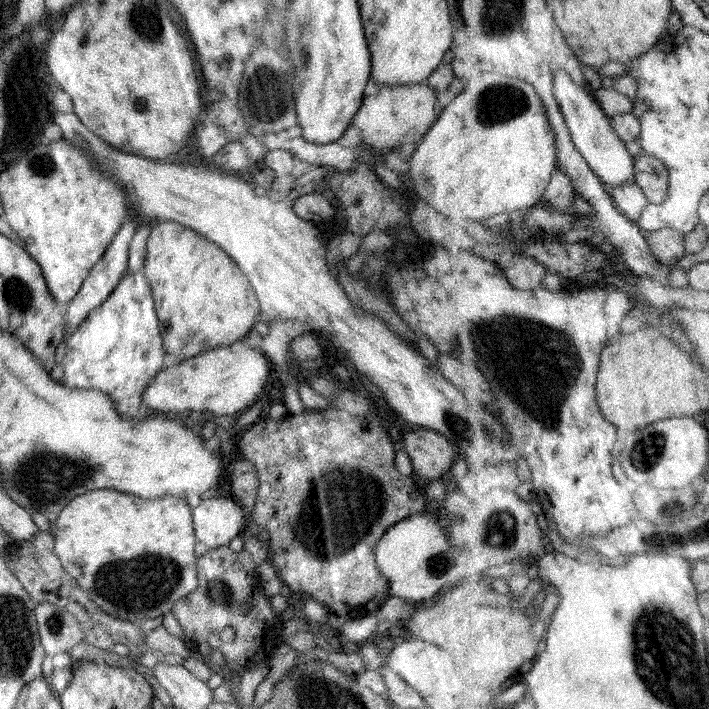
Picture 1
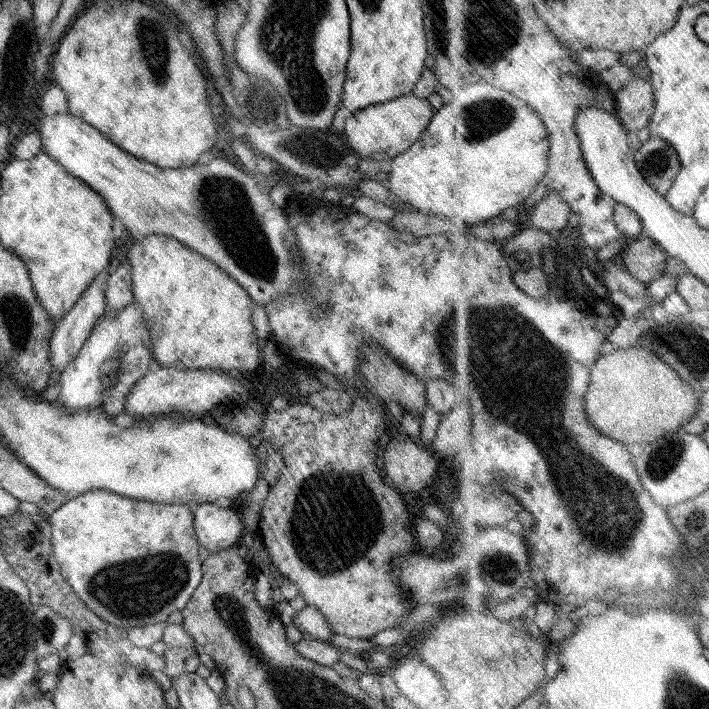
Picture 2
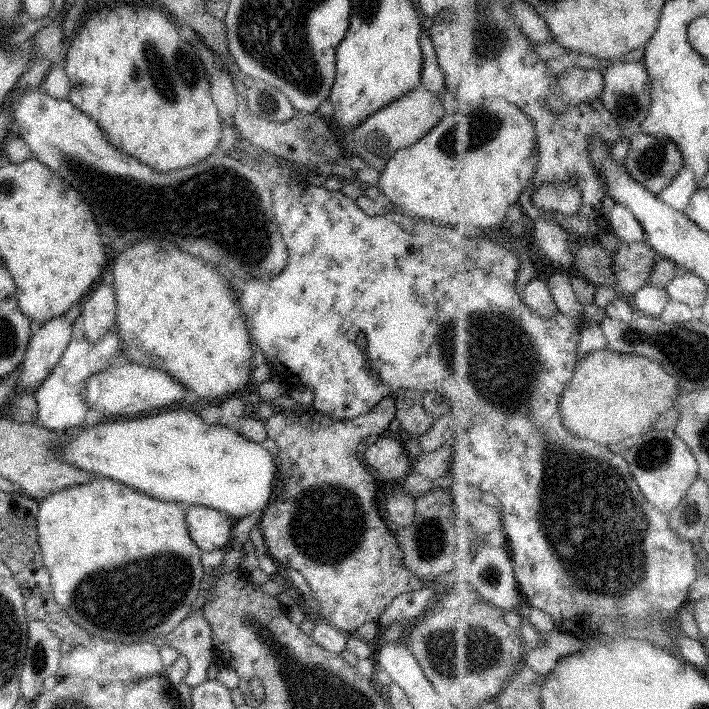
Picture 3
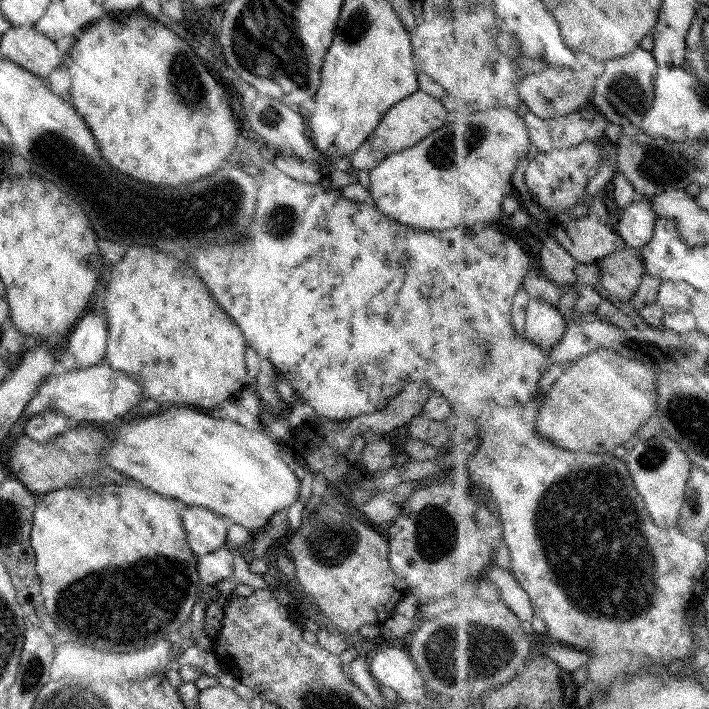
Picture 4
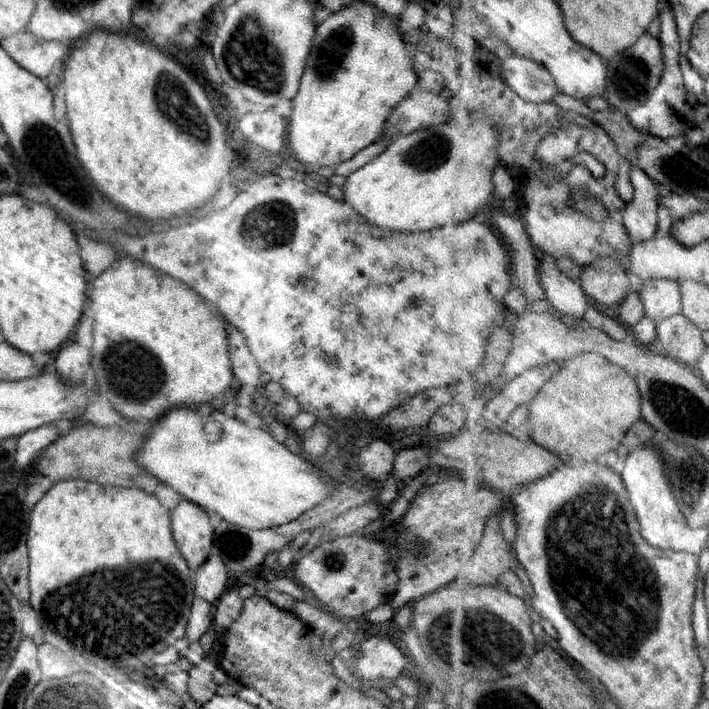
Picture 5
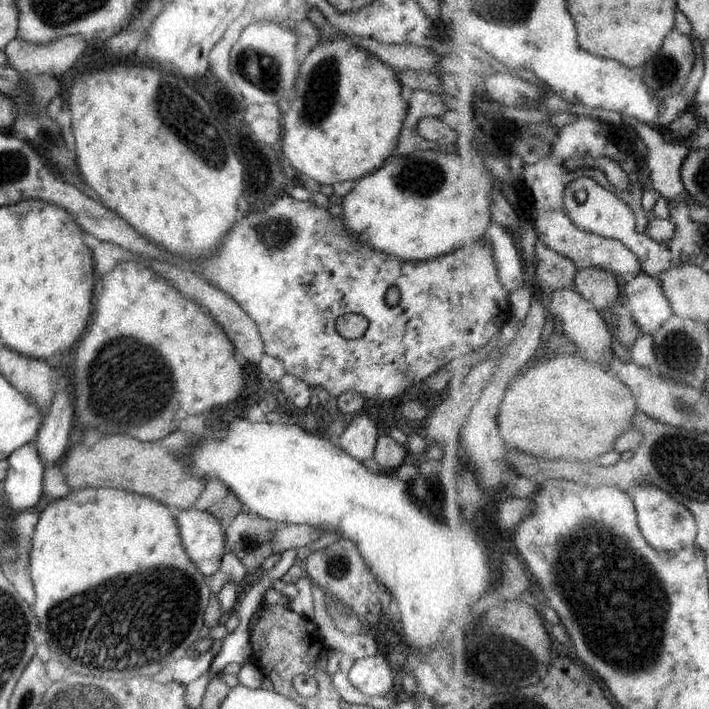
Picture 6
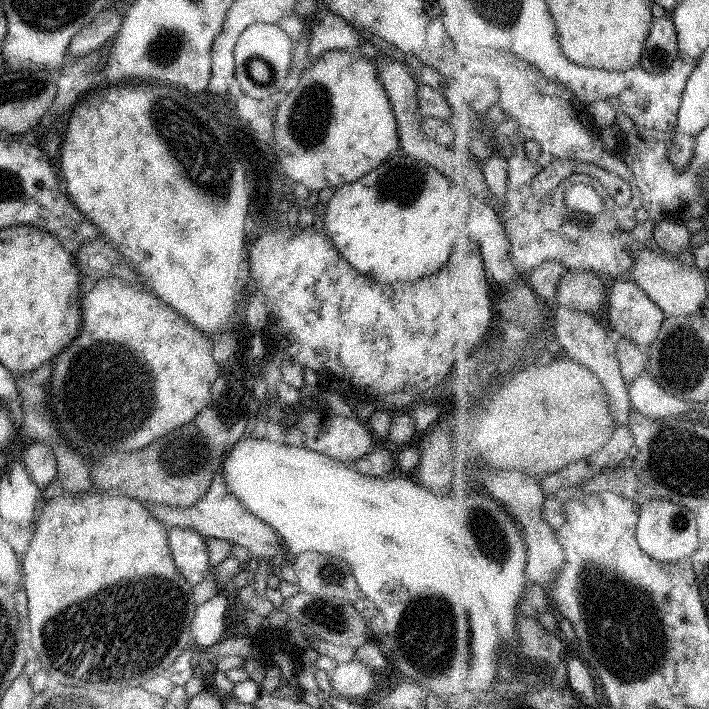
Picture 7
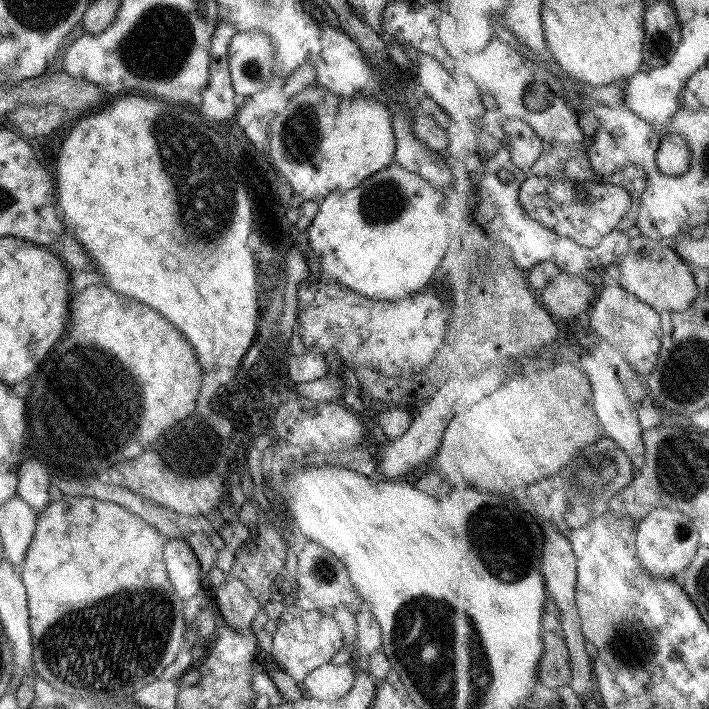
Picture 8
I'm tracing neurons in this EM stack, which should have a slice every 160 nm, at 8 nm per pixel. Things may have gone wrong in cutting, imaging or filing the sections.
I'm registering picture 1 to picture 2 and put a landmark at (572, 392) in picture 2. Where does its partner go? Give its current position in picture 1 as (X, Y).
(571, 382)

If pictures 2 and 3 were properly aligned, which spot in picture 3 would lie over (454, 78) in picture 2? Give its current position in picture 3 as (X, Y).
(458, 72)

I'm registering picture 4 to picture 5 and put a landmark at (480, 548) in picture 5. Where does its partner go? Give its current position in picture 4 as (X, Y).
(476, 554)

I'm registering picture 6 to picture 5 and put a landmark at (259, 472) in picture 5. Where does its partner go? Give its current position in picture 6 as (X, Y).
(278, 466)

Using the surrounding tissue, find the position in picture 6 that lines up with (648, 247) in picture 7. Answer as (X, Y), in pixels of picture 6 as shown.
(650, 247)

